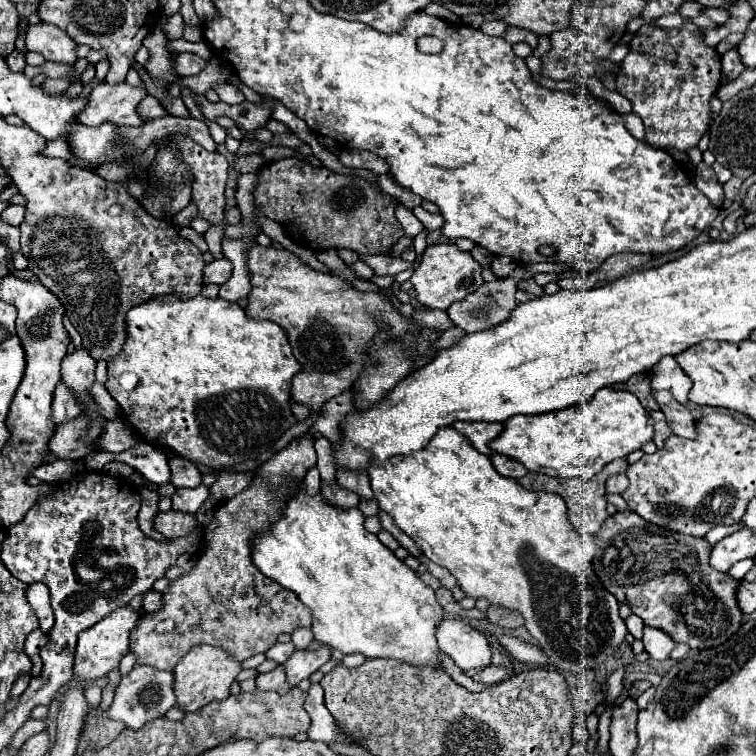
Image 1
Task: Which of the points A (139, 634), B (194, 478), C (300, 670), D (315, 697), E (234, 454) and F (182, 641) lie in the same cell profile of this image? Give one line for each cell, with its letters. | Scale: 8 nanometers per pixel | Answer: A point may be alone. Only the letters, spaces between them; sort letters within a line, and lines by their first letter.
A F
B
C
D
E

